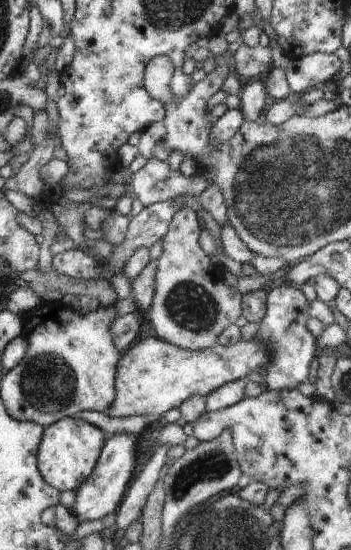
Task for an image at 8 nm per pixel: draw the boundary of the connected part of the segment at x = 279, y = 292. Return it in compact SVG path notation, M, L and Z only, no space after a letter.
M276 284L267 293L266 306L266 314L258 324L254 338L267 347L269 361L259 372L272 390L296 389L298 383L311 379L309 366L318 353L316 339L307 329L309 302L300 287Z

